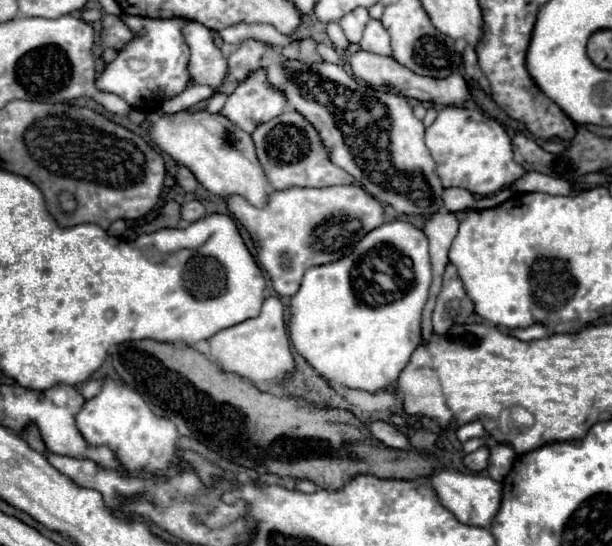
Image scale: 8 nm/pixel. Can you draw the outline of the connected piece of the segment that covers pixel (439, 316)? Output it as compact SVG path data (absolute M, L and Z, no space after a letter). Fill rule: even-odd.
M448 264L446 272L444 272L442 292L436 300L436 308L432 314L434 332L444 334L444 332L448 332L450 326L464 324L472 312L474 312L472 300L466 296L462 282L456 274L456 268L452 264Z

